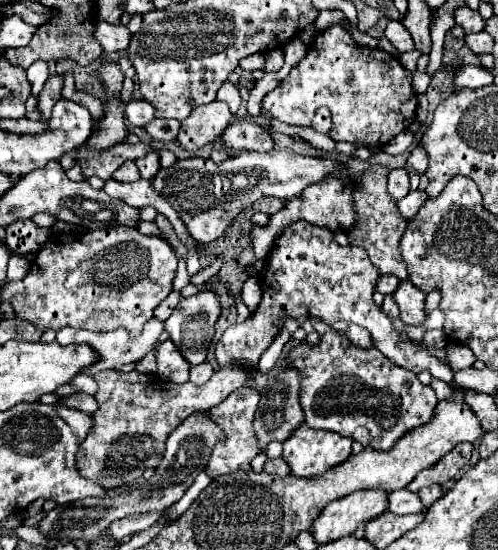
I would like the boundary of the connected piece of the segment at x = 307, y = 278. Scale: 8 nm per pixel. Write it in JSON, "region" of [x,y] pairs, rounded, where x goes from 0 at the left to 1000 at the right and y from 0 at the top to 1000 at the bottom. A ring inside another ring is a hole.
{"region":[[[614,400],[586,404],[550,447],[538,465],[530,498],[522,498],[518,505],[526,516],[522,556],[514,560],[514,567],[506,567],[498,582],[462,593],[446,607],[434,629],[434,655],[442,665],[478,662],[494,665],[498,673],[514,665],[526,640],[550,622],[550,615],[566,600],[574,578],[590,578],[598,585],[614,578],[639,578],[655,589],[695,582],[735,596],[747,607],[751,629],[799,665],[831,680],[863,673],[867,684],[904,698],[904,684],[912,684],[904,665],[823,622],[811,607],[795,607],[787,582],[763,567],[763,556],[751,553],[747,535],[763,495],[743,480],[731,451],[683,447],[659,415],[639,415]]]}

